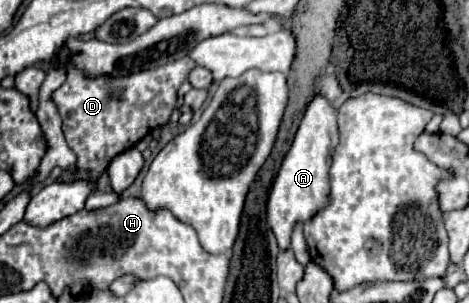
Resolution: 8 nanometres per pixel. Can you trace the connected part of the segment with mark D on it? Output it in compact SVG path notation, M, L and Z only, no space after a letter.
M182 58L128 78L84 78L84 74L68 70L68 78L52 94L52 102L62 118L64 138L78 158L68 170L78 168L80 172L76 176L62 174L62 180L90 178L96 182L116 154L136 146L148 132L166 124L176 108L176 92L194 64L192 58Z

